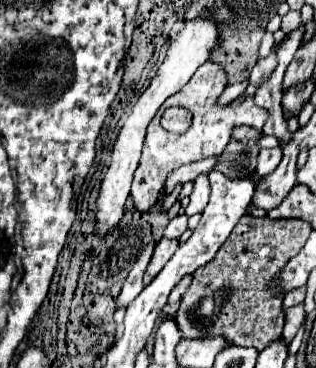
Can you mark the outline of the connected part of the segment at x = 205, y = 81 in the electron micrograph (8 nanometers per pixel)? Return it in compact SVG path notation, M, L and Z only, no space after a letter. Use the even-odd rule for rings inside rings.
M208 61L208 63L198 67L198 71L184 85L184 89L180 89L176 95L168 97L166 103L160 107L160 111L156 113L156 117L148 125L148 133L146 133L146 141L144 141L144 149L142 149L142 159L140 159L140 165L138 165L138 169L134 173L134 181L132 181L132 193L130 195L132 195L134 205L136 205L138 211L148 211L156 203L158 193L164 187L166 177L174 169L178 169L178 167L182 167L186 163L192 163L192 161L200 161L200 159L224 153L228 141L232 139L234 127L248 125L248 127L254 127L256 131L262 131L262 125L268 119L268 111L256 107L252 97L242 101L240 105L218 107L218 97L223 93L227 85L228 79L224 69L220 69L220 65ZM172 105L186 107L194 115L190 129L186 133L182 133L182 135L168 133L160 125L160 119L162 119L164 111L168 107L172 107Z

